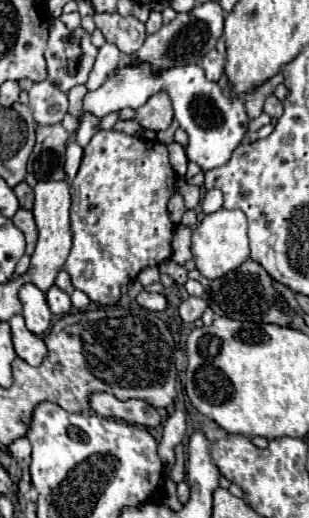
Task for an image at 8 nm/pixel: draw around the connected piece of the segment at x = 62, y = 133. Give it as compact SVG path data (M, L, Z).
M62 124L40 126L36 130L36 146L28 160L28 172L36 180L64 180L64 154L70 134Z

